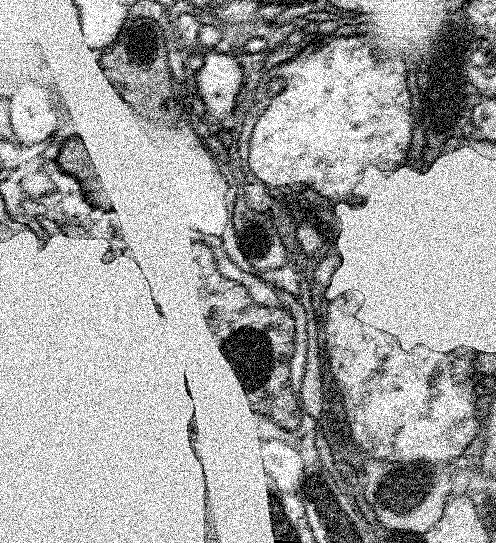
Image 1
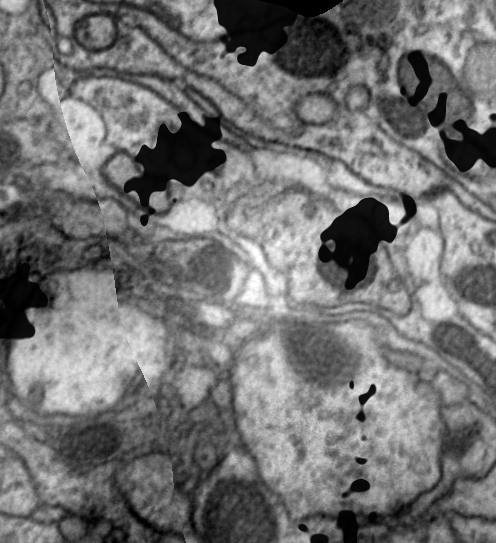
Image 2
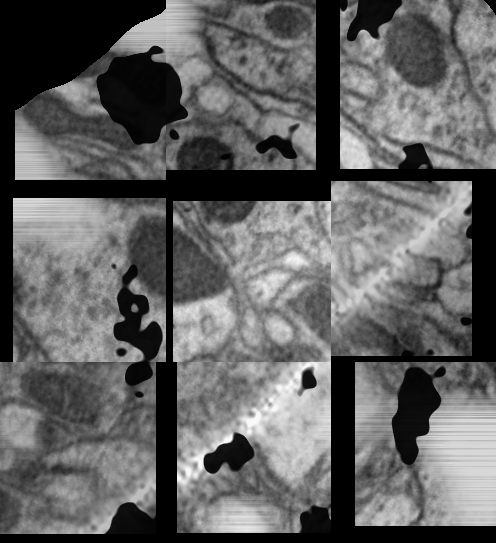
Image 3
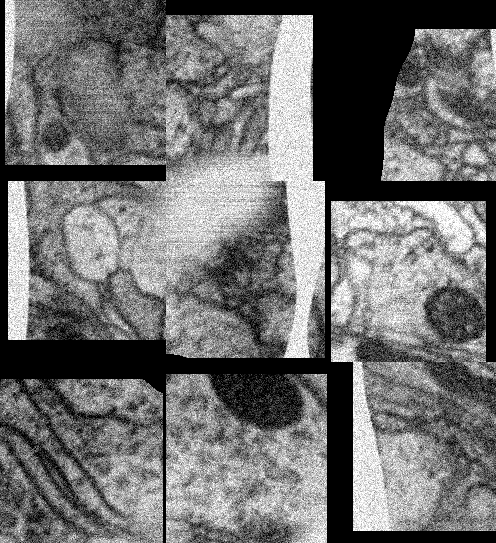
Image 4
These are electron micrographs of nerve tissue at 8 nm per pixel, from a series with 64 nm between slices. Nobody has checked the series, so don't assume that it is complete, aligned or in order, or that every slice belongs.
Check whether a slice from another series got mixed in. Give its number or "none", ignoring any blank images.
none

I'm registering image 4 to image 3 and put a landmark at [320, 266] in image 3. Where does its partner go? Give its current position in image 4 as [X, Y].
[349, 247]

